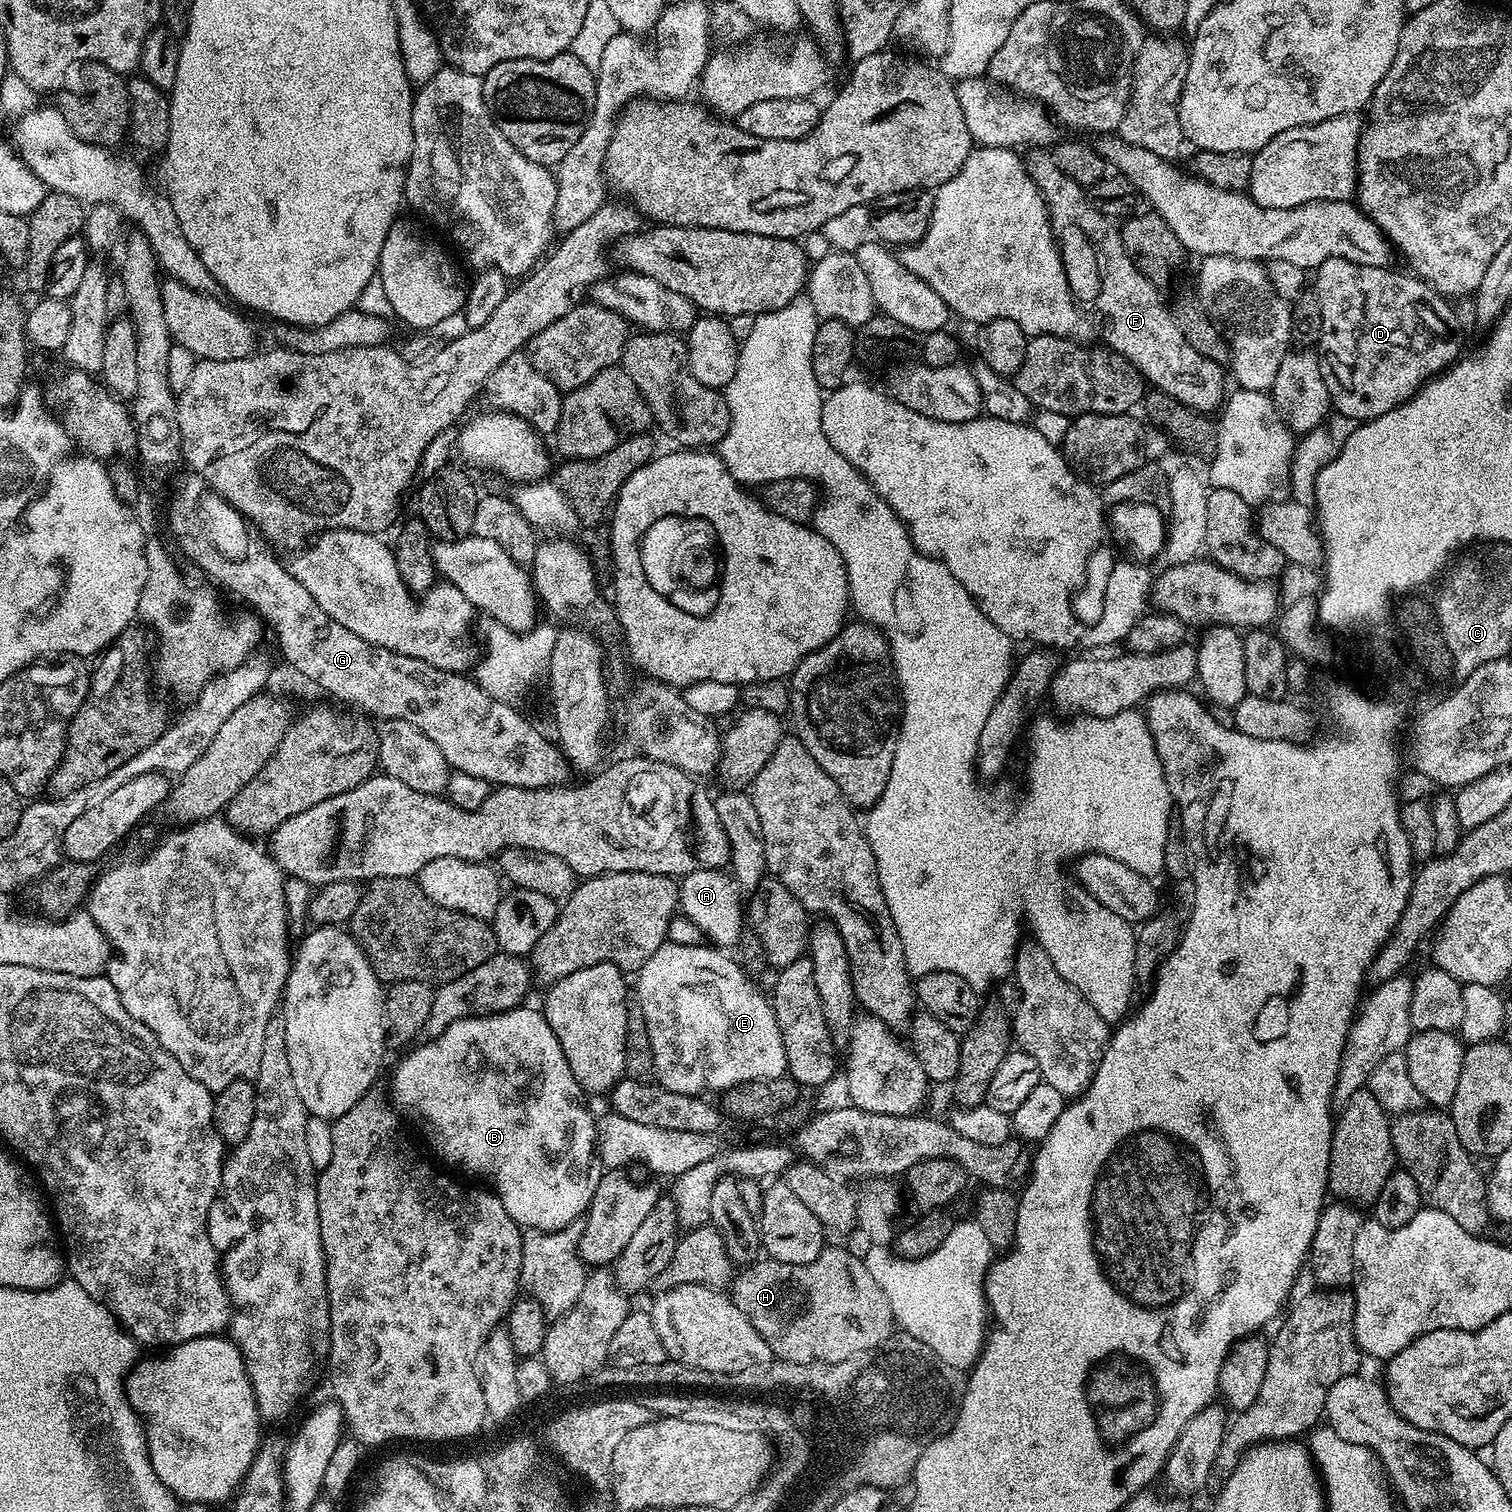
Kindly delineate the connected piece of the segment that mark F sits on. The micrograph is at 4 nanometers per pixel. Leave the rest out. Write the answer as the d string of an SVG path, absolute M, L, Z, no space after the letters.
M1051 151L1029 152L1032 153L1026 156L1026 167L1048 207L1048 220L1052 223L1052 235L1056 237L1073 301L1089 304L1101 316L1103 343L1129 360L1155 391L1170 394L1170 398L1195 412L1215 413L1226 399L1225 369L1198 354L1198 350L1182 338L1175 315L1160 297L1161 291L1136 269L1122 242L1119 227L1094 210L1085 185L1066 178L1066 174L1054 166Z

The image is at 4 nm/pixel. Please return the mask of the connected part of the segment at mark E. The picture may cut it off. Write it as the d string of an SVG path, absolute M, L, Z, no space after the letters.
M665 942L635 973L636 988L634 984L634 999L642 1006L642 1018L646 1022L646 1030L650 1038L650 1050L652 1051L652 1070L655 1083L661 1084L666 1090L674 1094L686 1094L687 1096L703 1097L704 1092L727 1093L729 1088L736 1088L746 1082L758 1082L759 1080L773 1080L785 1075L788 1071L786 1066L786 1050L782 1046L782 1034L778 1030L776 1015L772 1009L769 997L764 996L748 981L748 976L727 956L727 951L716 946L702 944L672 944Z

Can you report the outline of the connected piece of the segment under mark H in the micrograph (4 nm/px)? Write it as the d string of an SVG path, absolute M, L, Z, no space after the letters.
M826 1246L818 1258L809 1264L787 1264L760 1258L741 1272L744 1273L741 1276L739 1273L730 1285L730 1297L738 1310L749 1319L754 1330L769 1344L776 1360L781 1356L792 1356L792 1360L812 1360L812 1356L824 1356L824 1360L847 1362L848 1352L856 1352L856 1348L869 1348L872 1353L877 1351L874 1346L874 1342L877 1342L874 1340L876 1324L878 1328L884 1324L884 1332L894 1332L890 1302L886 1302L882 1286L874 1282L863 1259L844 1248Z

